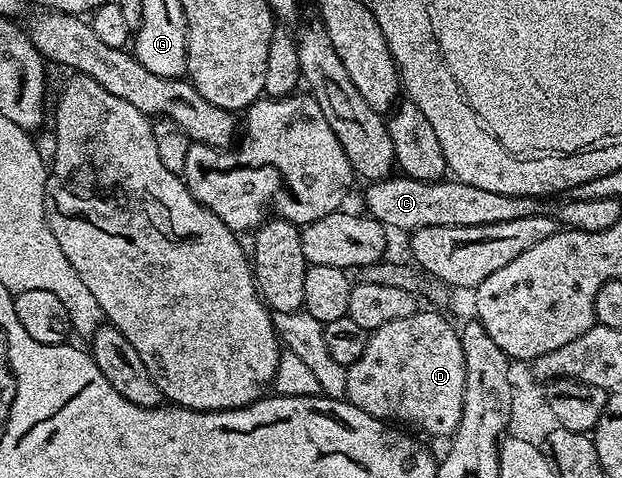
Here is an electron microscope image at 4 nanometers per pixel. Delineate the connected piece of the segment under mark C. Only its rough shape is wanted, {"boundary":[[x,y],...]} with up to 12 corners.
{"boundary":[[388,176],[366,213],[385,228],[477,228],[540,213],[538,198]]}

